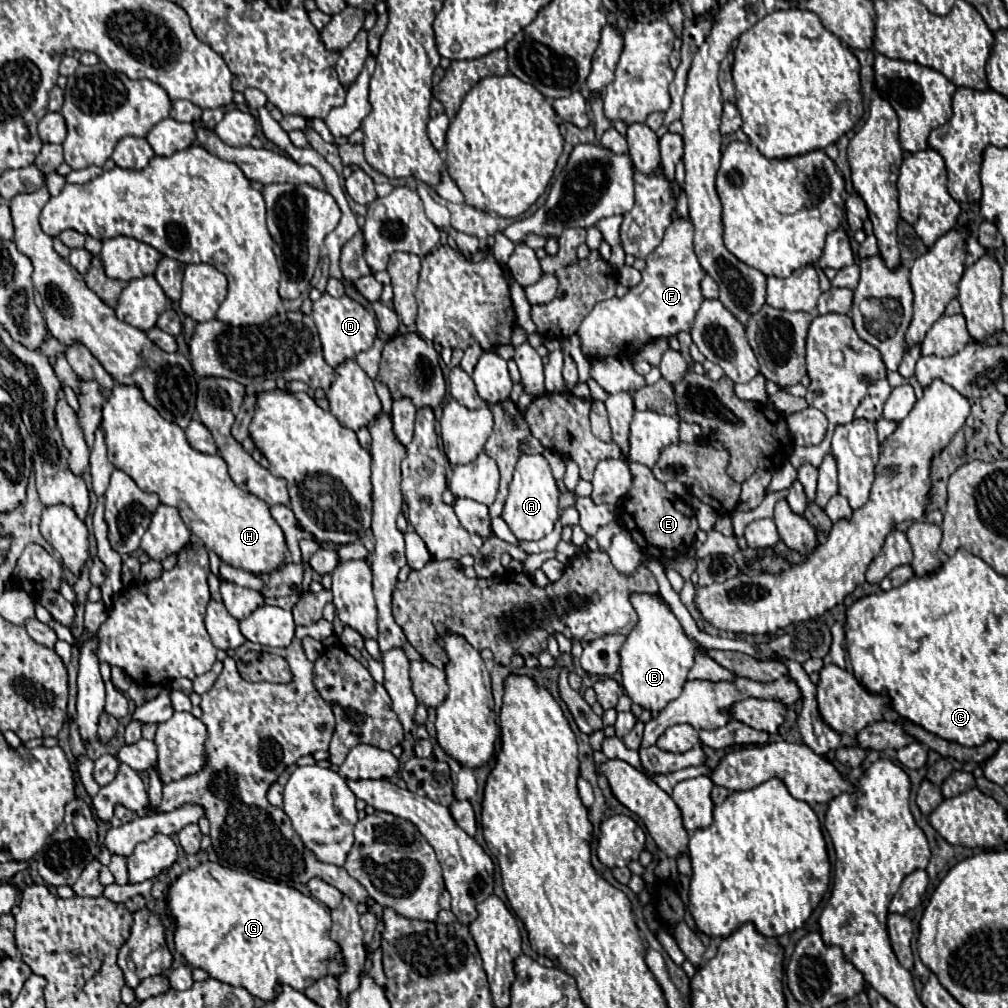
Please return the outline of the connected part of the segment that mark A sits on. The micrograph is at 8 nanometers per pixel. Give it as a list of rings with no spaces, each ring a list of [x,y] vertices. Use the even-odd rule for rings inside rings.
[[[541,454],[521,456],[517,460],[513,480],[509,484],[509,496],[505,500],[501,518],[507,522],[509,530],[517,536],[517,540],[541,540],[553,530],[559,518],[557,498],[559,498],[559,488],[555,484],[547,460]]]

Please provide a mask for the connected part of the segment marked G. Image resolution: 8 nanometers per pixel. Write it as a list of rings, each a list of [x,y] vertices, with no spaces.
[[[203,862],[203,864],[199,864],[197,868],[191,868],[191,870],[183,872],[183,874],[169,886],[169,892],[167,892],[165,902],[167,902],[167,912],[169,912],[169,916],[175,920],[175,930],[173,930],[175,950],[183,954],[183,958],[187,960],[187,964],[193,966],[193,968],[205,970],[211,978],[221,980],[221,982],[225,982],[225,984],[243,986],[243,988],[247,988],[253,996],[257,996],[257,998],[261,998],[261,1000],[265,1000],[265,1002],[269,1002],[269,1000],[275,998],[275,986],[277,986],[277,984],[289,984],[291,988],[303,992],[307,986],[311,986],[311,984],[317,982],[319,978],[323,978],[323,976],[327,976],[327,974],[339,976],[339,974],[345,970],[345,966],[335,960],[335,954],[339,952],[339,946],[337,946],[337,942],[331,940],[331,936],[329,936],[329,928],[331,928],[329,910],[327,910],[323,904],[319,904],[317,900],[313,900],[313,898],[309,898],[309,896],[301,894],[299,890],[289,888],[289,886],[285,886],[285,884],[279,884],[279,882],[265,882],[265,880],[259,880],[259,878],[255,878],[255,876],[251,876],[251,874],[243,874],[243,872],[225,868],[225,866],[217,864],[217,862]]]

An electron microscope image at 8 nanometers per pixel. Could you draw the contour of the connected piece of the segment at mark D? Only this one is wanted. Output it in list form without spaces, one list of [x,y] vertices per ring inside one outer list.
[[[323,294],[317,302],[313,302],[311,318],[315,320],[315,326],[319,330],[325,362],[333,368],[337,368],[341,362],[345,362],[349,358],[355,358],[359,352],[369,350],[377,336],[375,316],[371,316],[359,302],[351,300],[349,296],[333,298],[329,294]]]

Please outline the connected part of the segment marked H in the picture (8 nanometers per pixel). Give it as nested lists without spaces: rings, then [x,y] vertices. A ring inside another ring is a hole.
[[[115,384],[113,394],[103,404],[103,428],[107,436],[109,460],[113,462],[113,466],[129,474],[143,492],[155,492],[163,504],[177,508],[187,528],[203,542],[205,548],[213,550],[223,562],[233,568],[249,570],[253,574],[271,574],[285,562],[285,536],[279,524],[273,520],[269,506],[261,498],[241,490],[231,480],[227,464],[221,456],[209,456],[193,450],[185,438],[185,432],[175,422],[165,420],[153,406],[149,406],[137,386]]]

